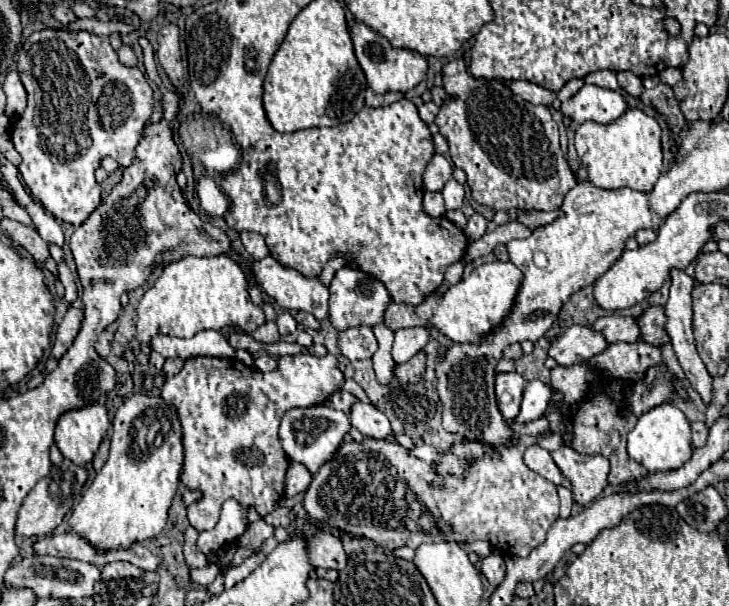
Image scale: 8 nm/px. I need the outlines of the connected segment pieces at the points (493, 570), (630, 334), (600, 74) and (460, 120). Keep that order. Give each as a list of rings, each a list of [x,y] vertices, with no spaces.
[[[492,554],[492,556],[484,558],[480,570],[482,570],[482,574],[488,578],[488,582],[490,582],[492,586],[500,586],[502,580],[504,580],[504,576],[506,576],[504,560],[502,560],[502,556],[498,556],[498,554]]]
[[[604,316],[592,324],[594,332],[600,332],[608,344],[614,342],[636,342],[640,330],[632,316]]]
[[[598,70],[598,72],[592,72],[584,78],[586,84],[594,84],[594,86],[600,86],[600,88],[610,88],[610,90],[620,90],[618,82],[616,82],[616,72],[610,72],[610,70]]]
[[[462,58],[450,60],[442,68],[442,86],[446,98],[436,116],[436,126],[440,134],[448,140],[448,154],[454,166],[462,168],[468,176],[468,186],[472,190],[472,200],[492,208],[492,212],[512,212],[512,210],[552,210],[558,208],[568,190],[576,186],[576,176],[568,166],[568,160],[560,148],[558,126],[550,116],[546,106],[532,106],[520,96],[512,94],[508,84],[500,80],[482,80],[468,76]]]

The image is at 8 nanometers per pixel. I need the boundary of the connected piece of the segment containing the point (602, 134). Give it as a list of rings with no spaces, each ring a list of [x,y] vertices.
[[[638,108],[626,110],[612,124],[584,122],[576,130],[576,152],[586,166],[588,180],[604,190],[632,188],[638,192],[648,192],[656,184],[662,172],[662,130],[652,116],[646,116]]]

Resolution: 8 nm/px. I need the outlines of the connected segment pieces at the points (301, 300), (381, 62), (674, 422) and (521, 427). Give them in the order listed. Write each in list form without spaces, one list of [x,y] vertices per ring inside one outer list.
[[[266,256],[264,260],[260,260],[260,262],[252,264],[252,266],[246,266],[246,268],[254,272],[254,278],[256,278],[258,286],[262,286],[262,290],[266,290],[268,296],[276,298],[276,302],[282,308],[288,308],[288,310],[304,310],[304,312],[314,314],[318,320],[328,318],[330,290],[328,290],[326,284],[322,284],[320,278],[306,278],[300,272],[278,264],[272,256]]]
[[[356,18],[350,24],[350,36],[354,42],[356,60],[358,60],[360,68],[364,70],[370,88],[376,94],[384,94],[384,92],[392,92],[392,90],[394,92],[408,92],[424,80],[428,64],[426,64],[426,58],[420,56],[418,52],[406,50],[406,48],[392,48],[384,36],[380,36],[378,32],[374,32],[372,28],[368,28],[366,24],[362,24]]]
[[[664,402],[660,406],[654,406],[652,410],[644,412],[638,418],[638,424],[628,434],[628,454],[632,460],[642,464],[648,472],[660,470],[676,470],[684,466],[692,456],[692,444],[690,444],[690,424],[682,410],[678,410],[674,404]]]
[[[542,416],[528,424],[510,424],[510,426],[516,432],[516,438],[522,434],[544,434],[548,430],[548,420],[546,420],[546,416]]]

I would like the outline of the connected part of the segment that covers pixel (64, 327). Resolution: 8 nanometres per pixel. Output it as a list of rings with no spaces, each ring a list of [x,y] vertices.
[[[68,308],[64,320],[58,324],[58,330],[56,330],[56,340],[54,340],[54,346],[52,346],[52,354],[50,358],[52,360],[60,360],[66,350],[72,346],[78,330],[80,330],[80,322],[82,322],[82,310],[80,308]]]

